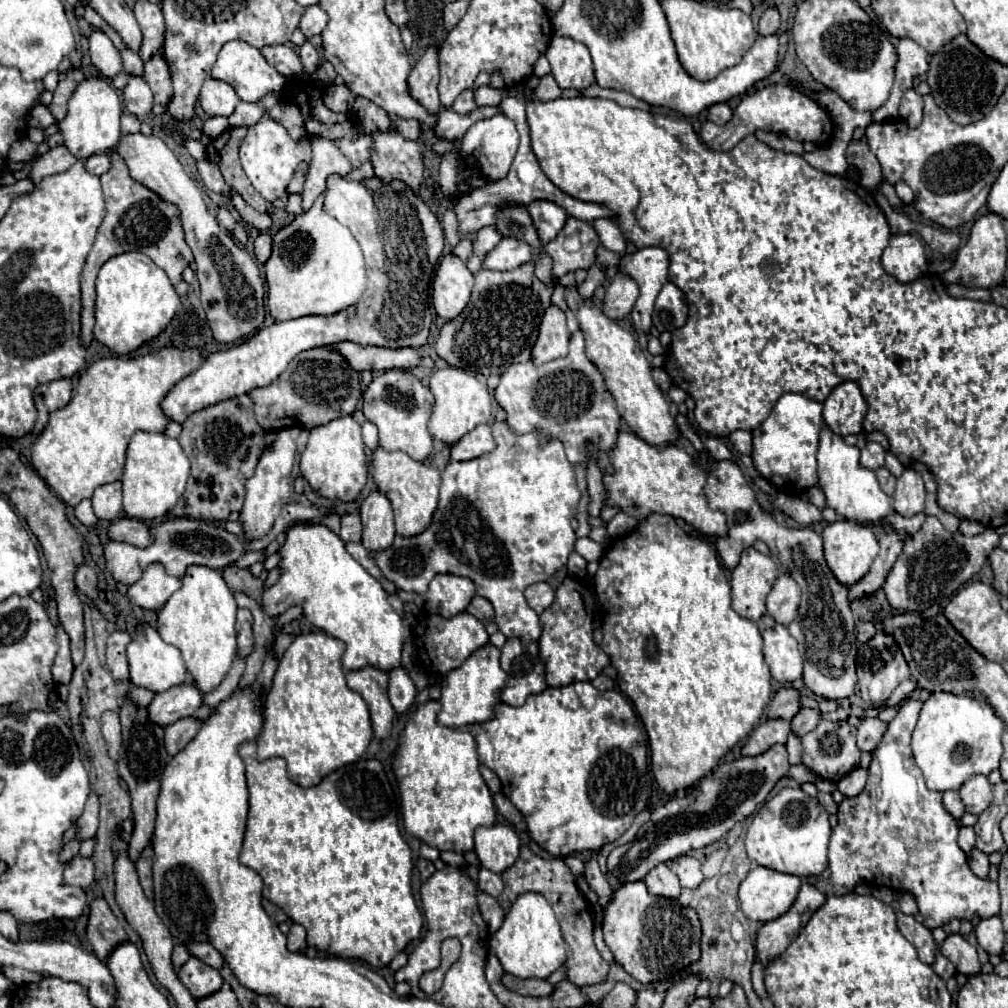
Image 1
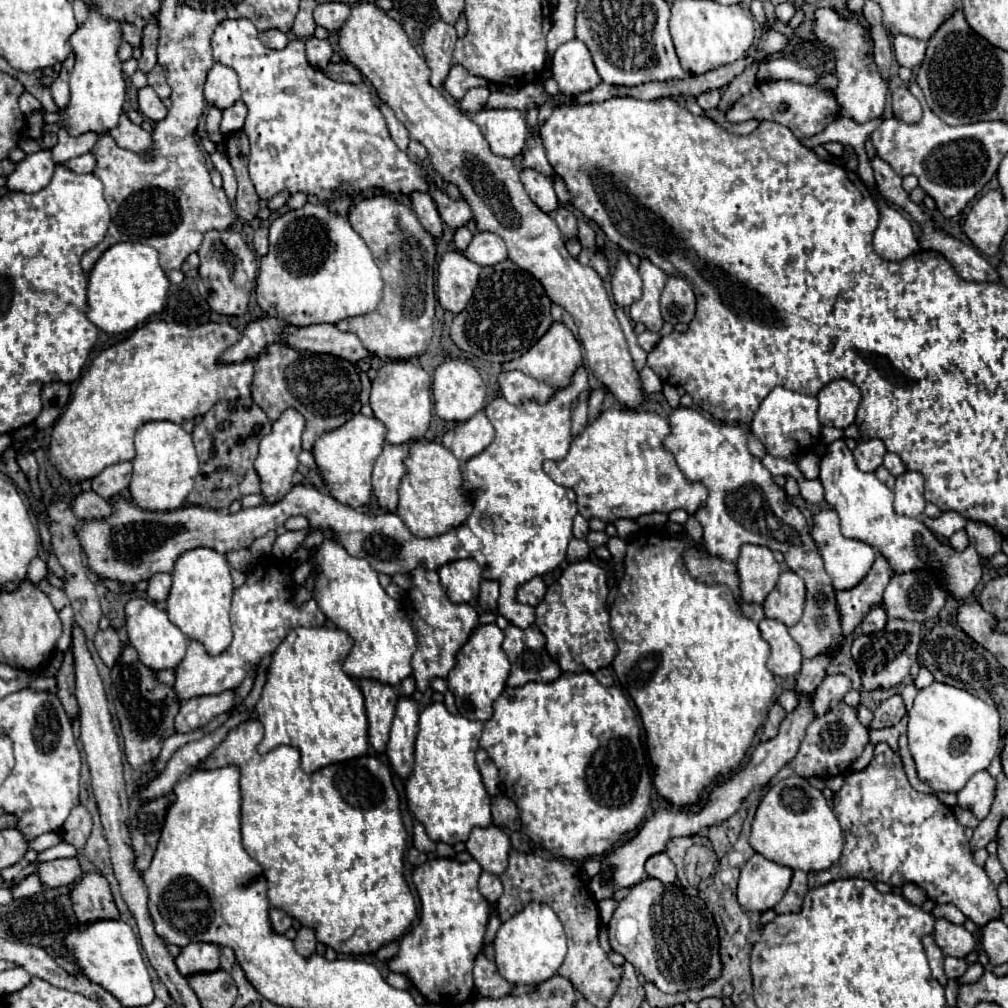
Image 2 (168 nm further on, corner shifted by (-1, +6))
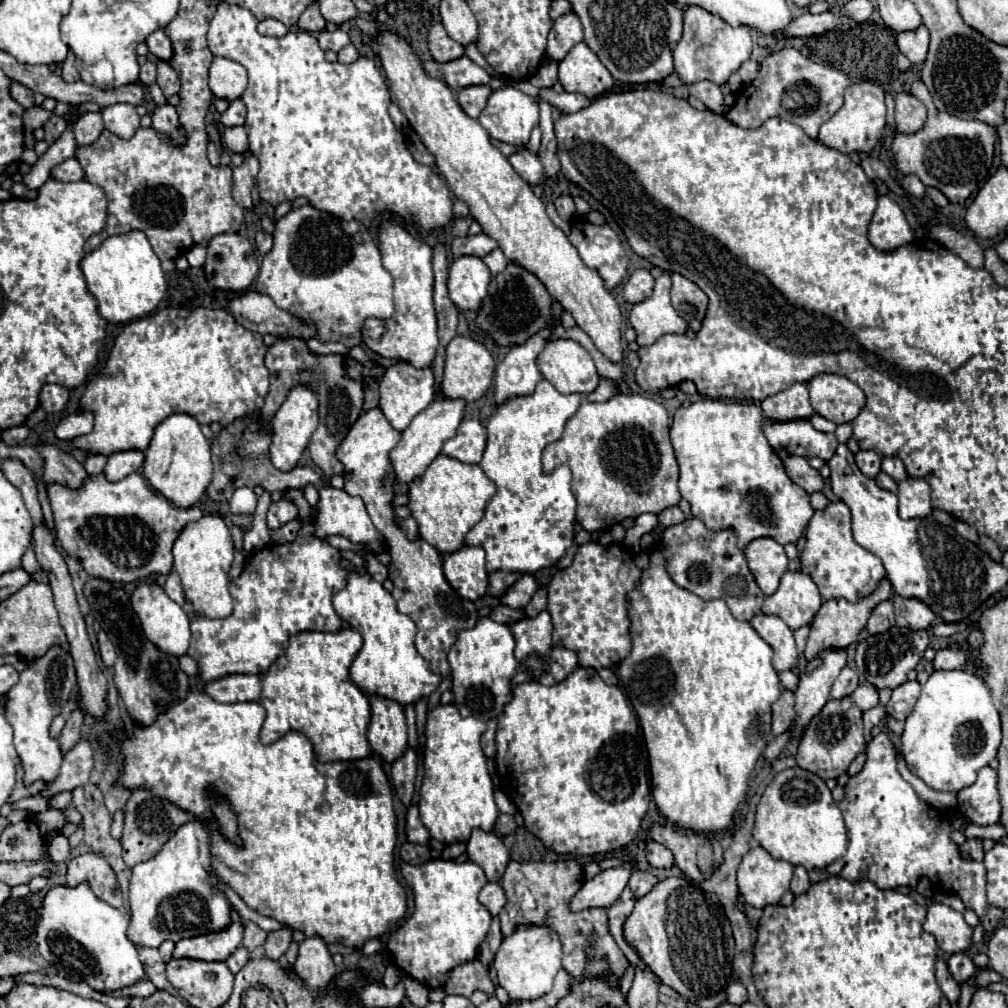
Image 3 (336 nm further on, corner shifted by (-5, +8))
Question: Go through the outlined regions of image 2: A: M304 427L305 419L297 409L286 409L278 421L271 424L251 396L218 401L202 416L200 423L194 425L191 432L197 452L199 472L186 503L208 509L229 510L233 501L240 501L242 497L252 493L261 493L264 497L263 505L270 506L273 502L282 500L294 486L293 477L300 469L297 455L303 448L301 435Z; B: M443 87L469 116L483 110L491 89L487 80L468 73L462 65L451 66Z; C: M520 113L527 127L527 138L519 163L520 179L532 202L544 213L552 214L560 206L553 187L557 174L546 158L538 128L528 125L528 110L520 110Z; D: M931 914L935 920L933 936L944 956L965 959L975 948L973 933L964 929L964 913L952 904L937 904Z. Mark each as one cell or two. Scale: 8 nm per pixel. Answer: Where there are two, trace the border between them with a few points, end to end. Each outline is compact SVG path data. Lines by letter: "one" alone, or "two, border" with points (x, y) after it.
A: two, border (271, 424), (270, 430), (258, 443), (258, 452), (252, 464), (259, 480), (260, 492)
B: two, border (488, 85), (473, 86), (459, 102)
C: two, border (521, 170), (524, 168), (538, 170), (552, 180)
D: two, border (936, 918), (945, 918), (955, 924), (962, 925)

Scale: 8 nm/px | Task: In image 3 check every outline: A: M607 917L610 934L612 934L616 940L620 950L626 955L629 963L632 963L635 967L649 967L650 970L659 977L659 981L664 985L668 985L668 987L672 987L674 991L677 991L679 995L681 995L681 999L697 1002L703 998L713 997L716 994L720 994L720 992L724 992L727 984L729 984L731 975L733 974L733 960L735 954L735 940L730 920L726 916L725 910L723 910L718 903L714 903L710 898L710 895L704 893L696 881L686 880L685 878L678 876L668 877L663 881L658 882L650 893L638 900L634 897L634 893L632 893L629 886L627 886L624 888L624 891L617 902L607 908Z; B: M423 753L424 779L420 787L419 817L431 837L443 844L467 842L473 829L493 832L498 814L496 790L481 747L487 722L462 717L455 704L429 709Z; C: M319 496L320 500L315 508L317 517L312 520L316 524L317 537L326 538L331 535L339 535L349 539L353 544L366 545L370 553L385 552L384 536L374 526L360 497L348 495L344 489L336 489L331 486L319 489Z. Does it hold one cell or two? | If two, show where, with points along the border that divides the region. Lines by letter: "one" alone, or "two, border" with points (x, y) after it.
A: two, border (637, 900), (630, 914), (622, 923), (622, 934), (645, 966)
B: one
C: one

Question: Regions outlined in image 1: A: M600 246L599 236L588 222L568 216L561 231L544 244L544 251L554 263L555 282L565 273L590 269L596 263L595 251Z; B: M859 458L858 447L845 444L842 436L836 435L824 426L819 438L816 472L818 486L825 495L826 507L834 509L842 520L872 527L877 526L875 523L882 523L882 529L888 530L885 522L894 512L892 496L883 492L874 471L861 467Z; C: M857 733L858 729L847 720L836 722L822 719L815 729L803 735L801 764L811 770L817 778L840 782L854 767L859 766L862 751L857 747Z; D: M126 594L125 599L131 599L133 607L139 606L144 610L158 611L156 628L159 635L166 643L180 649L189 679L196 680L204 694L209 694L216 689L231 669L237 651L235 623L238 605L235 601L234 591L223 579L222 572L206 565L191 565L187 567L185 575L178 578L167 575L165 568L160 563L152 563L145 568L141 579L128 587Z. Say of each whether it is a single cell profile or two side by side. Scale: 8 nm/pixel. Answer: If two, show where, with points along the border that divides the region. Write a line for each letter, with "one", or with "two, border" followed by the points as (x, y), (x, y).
A: one
B: one
C: one
D: two, border (181, 578), (181, 584), (157, 610)

